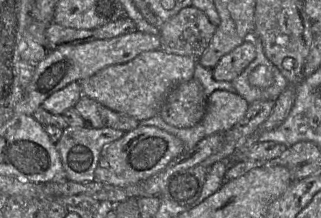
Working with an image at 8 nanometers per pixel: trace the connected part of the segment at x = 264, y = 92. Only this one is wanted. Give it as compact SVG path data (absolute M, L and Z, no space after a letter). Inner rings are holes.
M255 33L252 34L251 39L256 47L256 57L231 83L234 86L236 93L242 96L249 105L255 101L275 102L287 87L287 80L282 76L277 67L274 66L273 63L265 56L262 43ZM260 65L269 67L273 73L274 82L270 87L254 87L250 85L248 81L250 73Z

